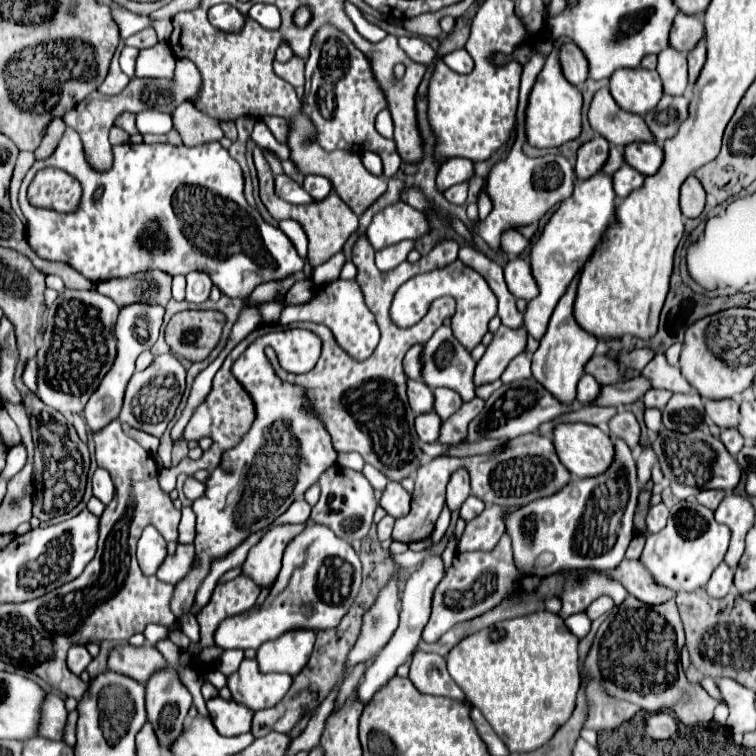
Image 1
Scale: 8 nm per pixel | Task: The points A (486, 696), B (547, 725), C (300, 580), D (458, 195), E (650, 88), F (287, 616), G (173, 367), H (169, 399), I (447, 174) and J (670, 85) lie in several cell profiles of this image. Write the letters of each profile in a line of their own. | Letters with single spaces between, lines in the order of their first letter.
A B
C F
D
E
G H
I
J

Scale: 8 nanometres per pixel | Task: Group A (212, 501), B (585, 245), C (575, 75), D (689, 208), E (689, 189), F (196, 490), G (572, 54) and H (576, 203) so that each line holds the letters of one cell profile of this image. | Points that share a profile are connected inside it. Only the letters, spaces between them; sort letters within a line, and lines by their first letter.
A
B H
C G
D E
F

